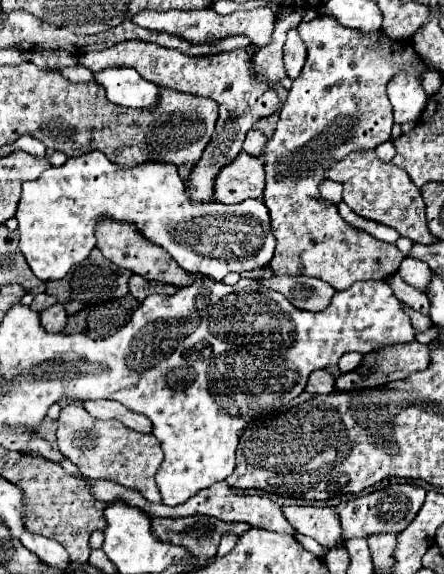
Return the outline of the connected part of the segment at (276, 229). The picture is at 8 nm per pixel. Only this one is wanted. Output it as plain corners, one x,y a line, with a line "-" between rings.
317,17
309,23
301,23
297,29
307,45
307,61
301,75
293,79
293,87
289,89
289,97
281,109
277,129
263,151
267,173
263,203
269,209
273,235
277,239
275,257
267,267
271,267
277,275
317,277
327,281
335,291
343,291
349,289
349,285
355,281
385,279
397,273
397,267
405,255
393,243
383,243
345,223
339,217
337,207
319,197
319,185
325,171
339,159
353,151
375,149
377,145
391,139
393,107
385,89
389,79
401,71
401,67
407,69
417,59
417,53
409,43
401,45
401,41
391,41
381,31
361,33
357,29
343,27
333,17

